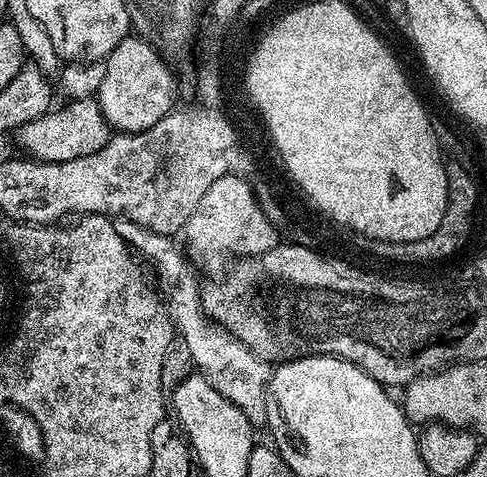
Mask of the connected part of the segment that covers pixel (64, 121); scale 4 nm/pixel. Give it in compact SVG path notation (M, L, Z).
M86 97L69 100L66 107L53 108L40 119L32 120L21 126L16 135L19 148L22 148L33 160L44 162L68 162L70 159L94 154L106 146L112 136L112 127L103 115L97 98Z

